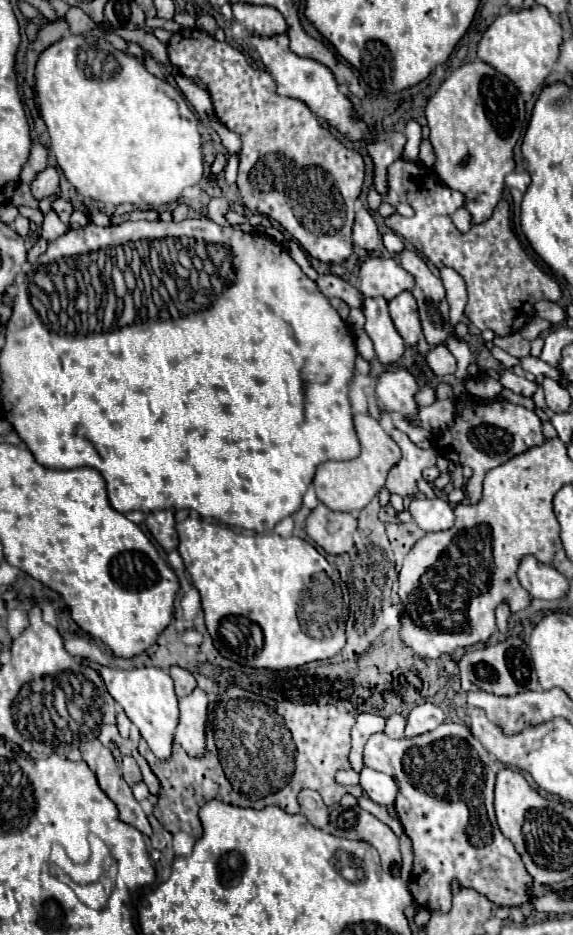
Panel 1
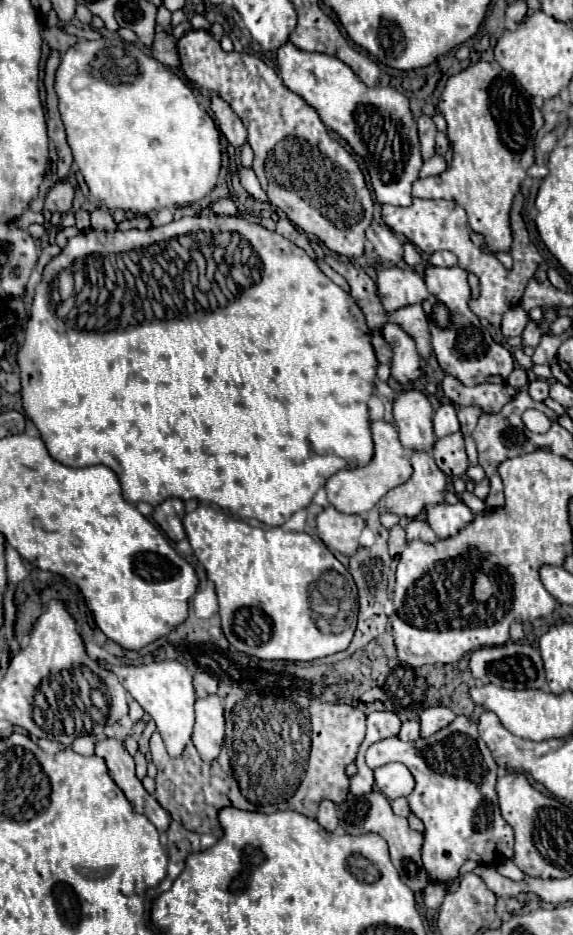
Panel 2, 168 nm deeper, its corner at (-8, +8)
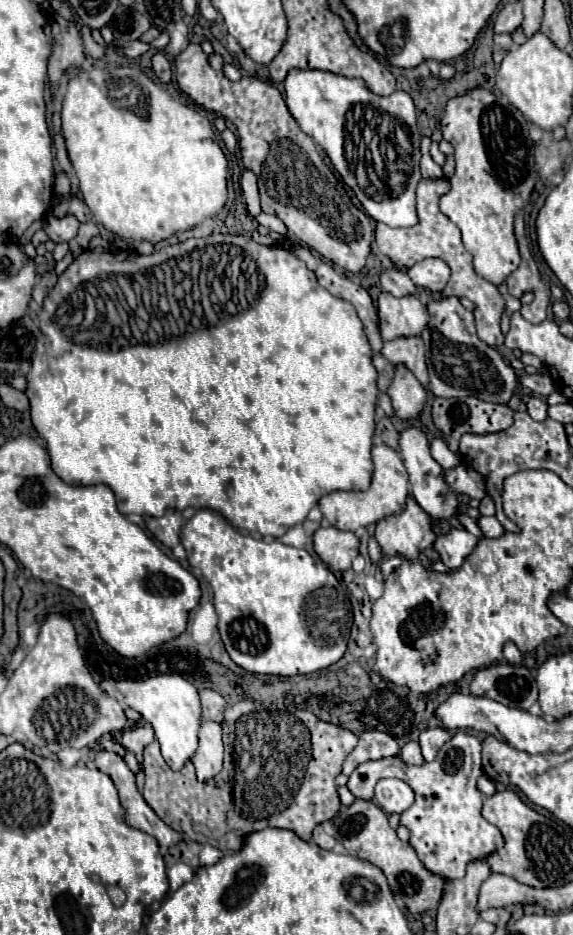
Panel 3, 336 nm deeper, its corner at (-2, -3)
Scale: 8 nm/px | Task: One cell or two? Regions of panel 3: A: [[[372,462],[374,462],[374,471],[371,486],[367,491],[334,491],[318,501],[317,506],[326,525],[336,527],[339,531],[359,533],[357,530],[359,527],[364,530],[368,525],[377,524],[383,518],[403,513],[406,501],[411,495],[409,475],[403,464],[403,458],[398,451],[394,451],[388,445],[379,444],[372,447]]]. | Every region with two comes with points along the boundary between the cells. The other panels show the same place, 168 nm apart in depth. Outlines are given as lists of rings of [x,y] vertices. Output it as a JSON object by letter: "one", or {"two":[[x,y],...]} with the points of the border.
{"A":"one"}

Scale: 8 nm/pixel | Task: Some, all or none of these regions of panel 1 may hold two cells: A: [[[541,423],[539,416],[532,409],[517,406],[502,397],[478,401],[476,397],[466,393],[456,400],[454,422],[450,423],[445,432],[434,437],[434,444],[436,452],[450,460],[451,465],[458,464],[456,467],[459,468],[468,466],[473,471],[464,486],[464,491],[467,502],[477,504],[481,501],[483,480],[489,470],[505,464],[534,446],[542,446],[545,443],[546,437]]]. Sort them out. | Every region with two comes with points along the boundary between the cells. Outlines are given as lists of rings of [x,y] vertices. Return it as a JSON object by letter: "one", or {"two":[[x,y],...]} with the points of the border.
{"A":"one"}

